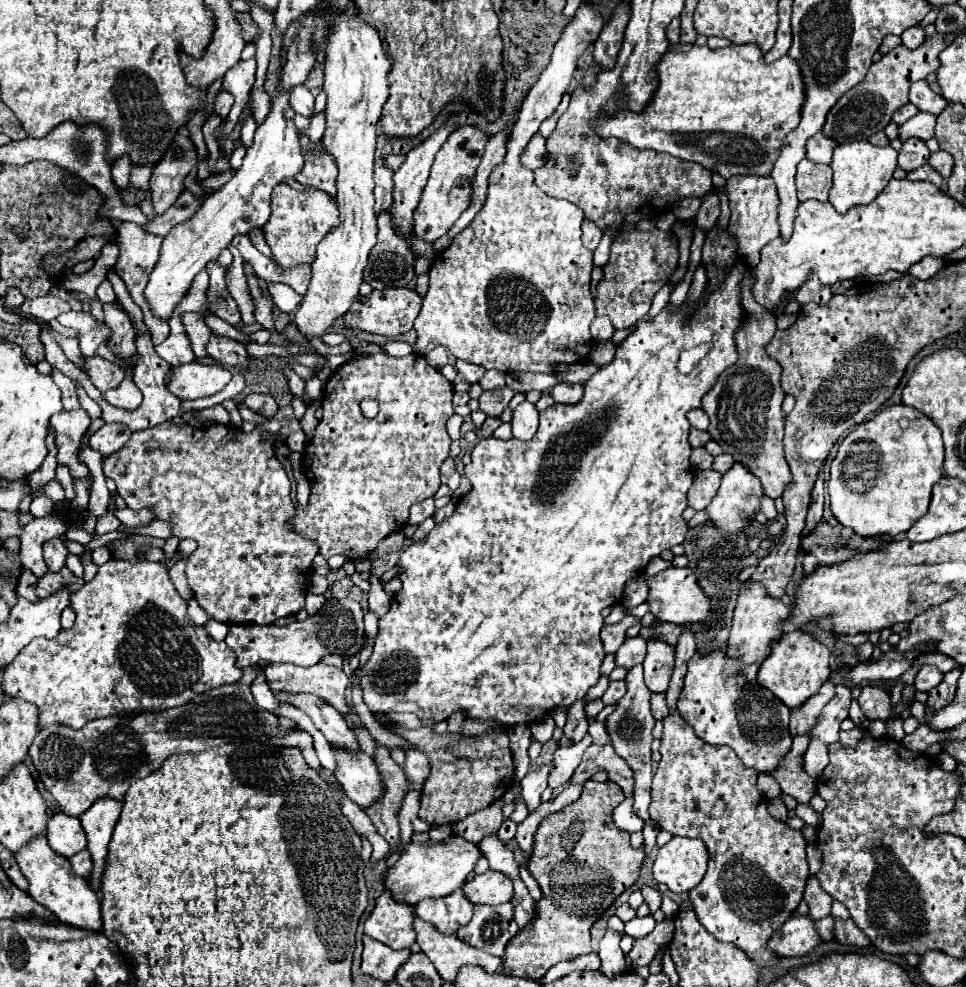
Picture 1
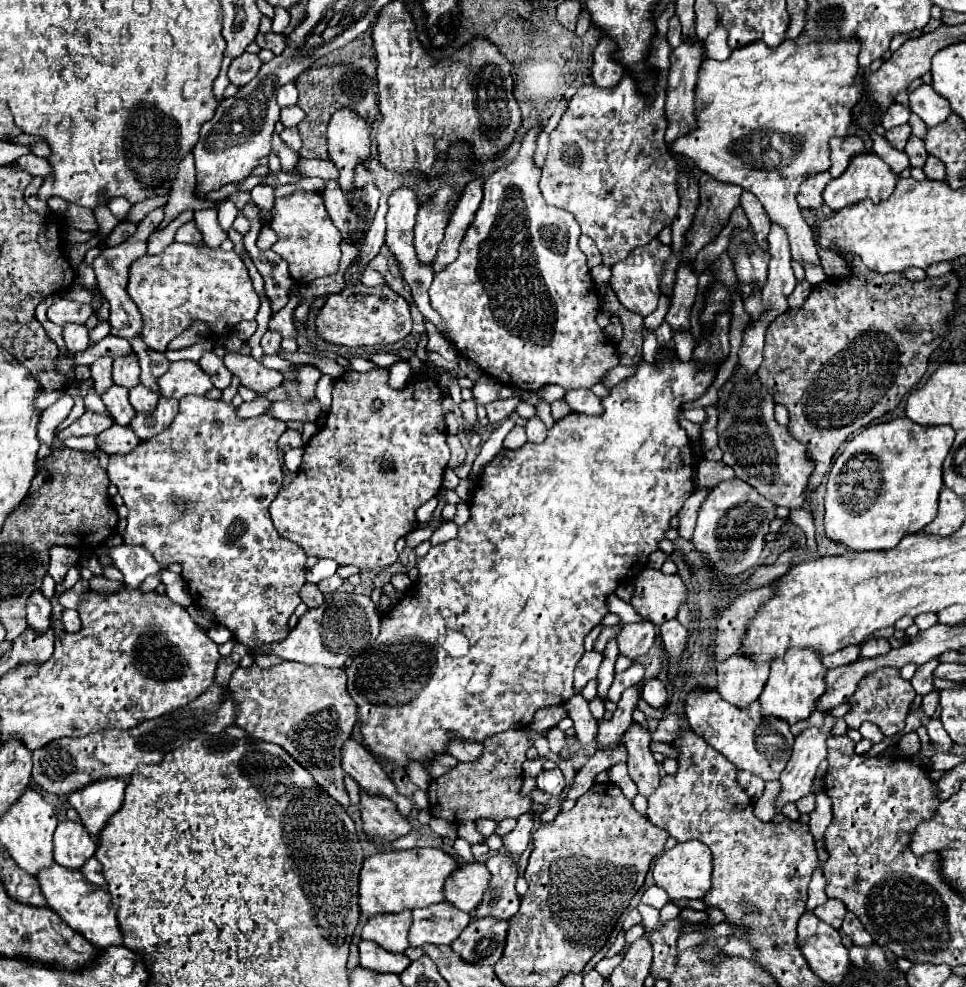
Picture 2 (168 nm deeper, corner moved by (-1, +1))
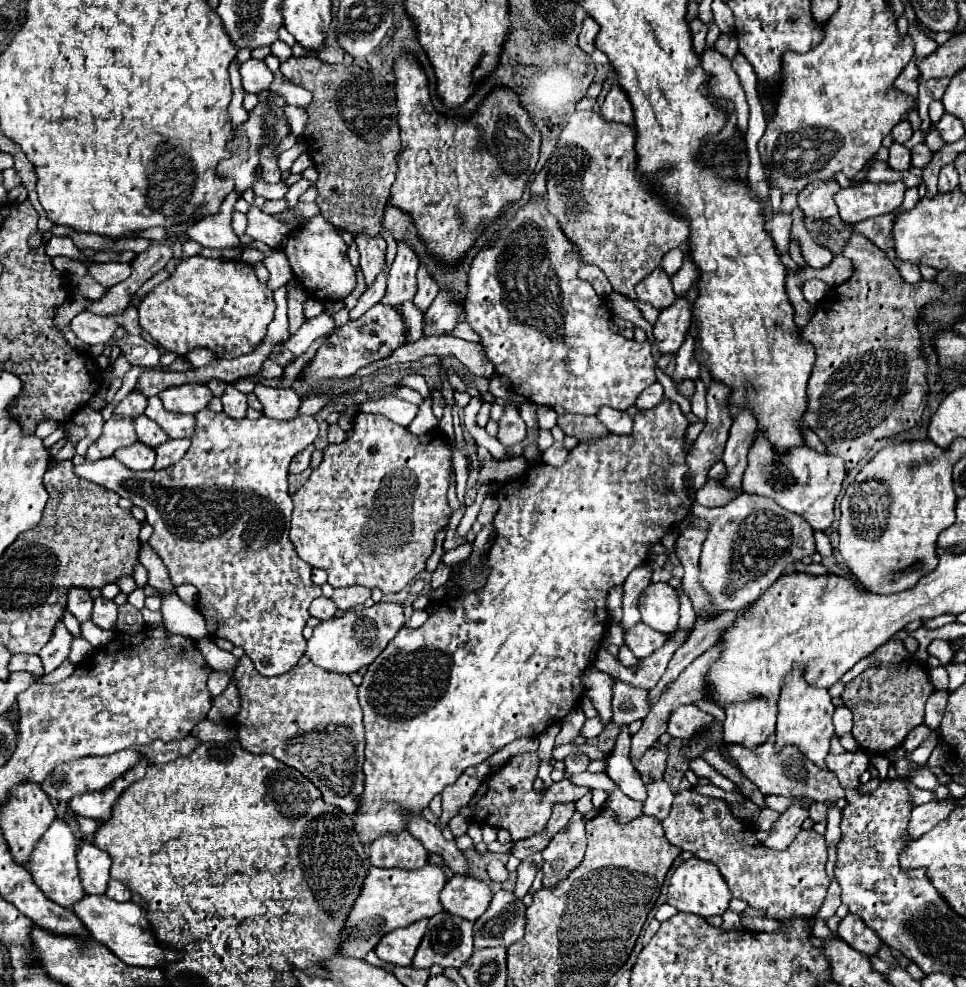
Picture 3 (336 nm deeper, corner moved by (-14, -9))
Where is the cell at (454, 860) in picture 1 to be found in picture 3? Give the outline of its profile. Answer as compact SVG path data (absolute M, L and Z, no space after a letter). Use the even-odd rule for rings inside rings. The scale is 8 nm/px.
M426 865L418 871L402 871L402 869L380 869L370 867L368 875L364 879L362 891L358 899L354 901L354 907L350 909L350 915L346 919L346 927L340 933L340 955L350 955L356 959L364 959L370 949L378 945L378 941L398 929L408 927L424 917L432 917L442 911L442 905L438 903L438 895L446 883L442 867Z

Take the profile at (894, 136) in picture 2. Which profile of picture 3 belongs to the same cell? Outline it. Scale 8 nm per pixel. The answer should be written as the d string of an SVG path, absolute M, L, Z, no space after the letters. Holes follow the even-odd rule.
M892 145L890 147L890 159L888 159L890 169L894 171L906 171L910 169L910 151L904 145Z

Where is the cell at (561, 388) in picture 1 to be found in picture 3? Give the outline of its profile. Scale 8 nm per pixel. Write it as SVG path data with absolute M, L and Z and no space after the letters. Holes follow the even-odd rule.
M604 407L598 413L598 419L616 435L630 435L632 433L632 417L624 411L614 411L610 407Z

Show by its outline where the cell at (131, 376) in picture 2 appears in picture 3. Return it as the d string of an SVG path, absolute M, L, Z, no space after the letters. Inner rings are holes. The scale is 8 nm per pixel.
M132 391L130 395L126 395L126 397L114 407L114 415L118 415L118 417L126 417L126 419L136 419L138 415L144 413L144 409L146 409L146 401L148 401L148 399L146 399L144 395Z

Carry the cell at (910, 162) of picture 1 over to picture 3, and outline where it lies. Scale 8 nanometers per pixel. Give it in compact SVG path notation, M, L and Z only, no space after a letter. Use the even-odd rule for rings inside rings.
M920 143L920 145L916 145L912 149L912 165L914 167L922 169L922 167L926 167L930 163L930 159L932 159L932 151L924 143Z

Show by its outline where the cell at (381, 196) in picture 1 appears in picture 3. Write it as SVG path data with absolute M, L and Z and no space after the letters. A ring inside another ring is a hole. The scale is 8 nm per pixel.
M386 271L382 275L378 275L378 281L374 281L358 299L358 305L350 311L350 319L358 319L362 317L370 307L374 307L376 303L380 303L382 295L386 293Z

